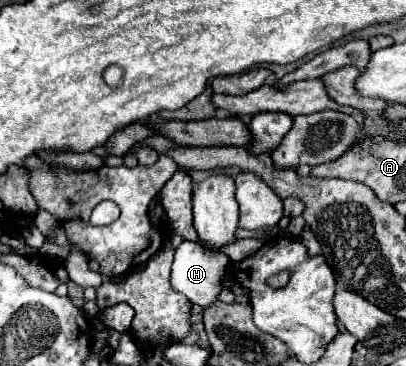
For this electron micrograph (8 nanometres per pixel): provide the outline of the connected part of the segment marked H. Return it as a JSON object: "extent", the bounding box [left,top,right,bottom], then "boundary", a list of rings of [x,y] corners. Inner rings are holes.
{"extent":[170,240,232,306],"boundary":[[[184,240],[174,254],[174,264],[172,264],[172,274],[170,274],[170,282],[172,288],[180,294],[184,294],[192,304],[196,306],[210,306],[210,302],[214,302],[218,298],[218,280],[222,280],[222,272],[228,266],[228,262],[232,262],[226,254],[218,254],[218,252],[210,252],[204,246],[200,246],[198,242],[188,242]]]}

